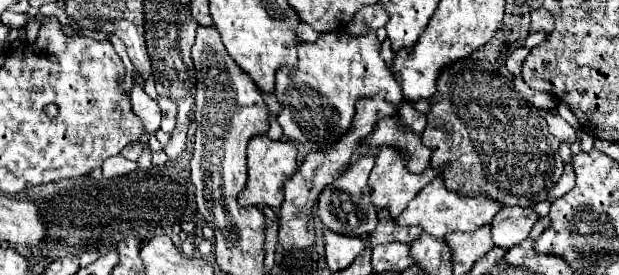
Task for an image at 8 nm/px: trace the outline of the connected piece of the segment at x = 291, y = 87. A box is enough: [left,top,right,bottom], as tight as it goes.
[276,31,404,151]

